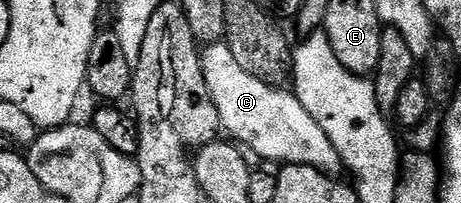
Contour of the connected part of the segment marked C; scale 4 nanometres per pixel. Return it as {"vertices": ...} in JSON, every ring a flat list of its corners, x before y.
{"vertices":[[225,41,207,45,201,51,202,67,204,68,204,80,208,80,208,92,212,92,212,100,216,104,216,112,220,112,222,130,225,131,235,143,241,144,247,151,255,150,262,158,277,164,289,164,292,166,311,166,317,170,323,170,325,174,337,175,343,169,342,160,336,148,332,146,332,140,308,116,304,104,289,89,269,86,264,80,256,80,256,76,248,76,240,64,236,64,236,56,232,56,229,46]]}

